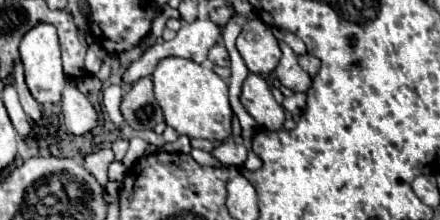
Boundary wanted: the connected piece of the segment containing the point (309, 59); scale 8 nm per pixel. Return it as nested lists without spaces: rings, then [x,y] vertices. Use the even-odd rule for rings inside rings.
[[[307,54],[307,56],[299,56],[299,66],[313,78],[317,72],[319,72],[319,68],[321,68],[321,62],[315,58],[315,56],[311,56],[311,54]]]

